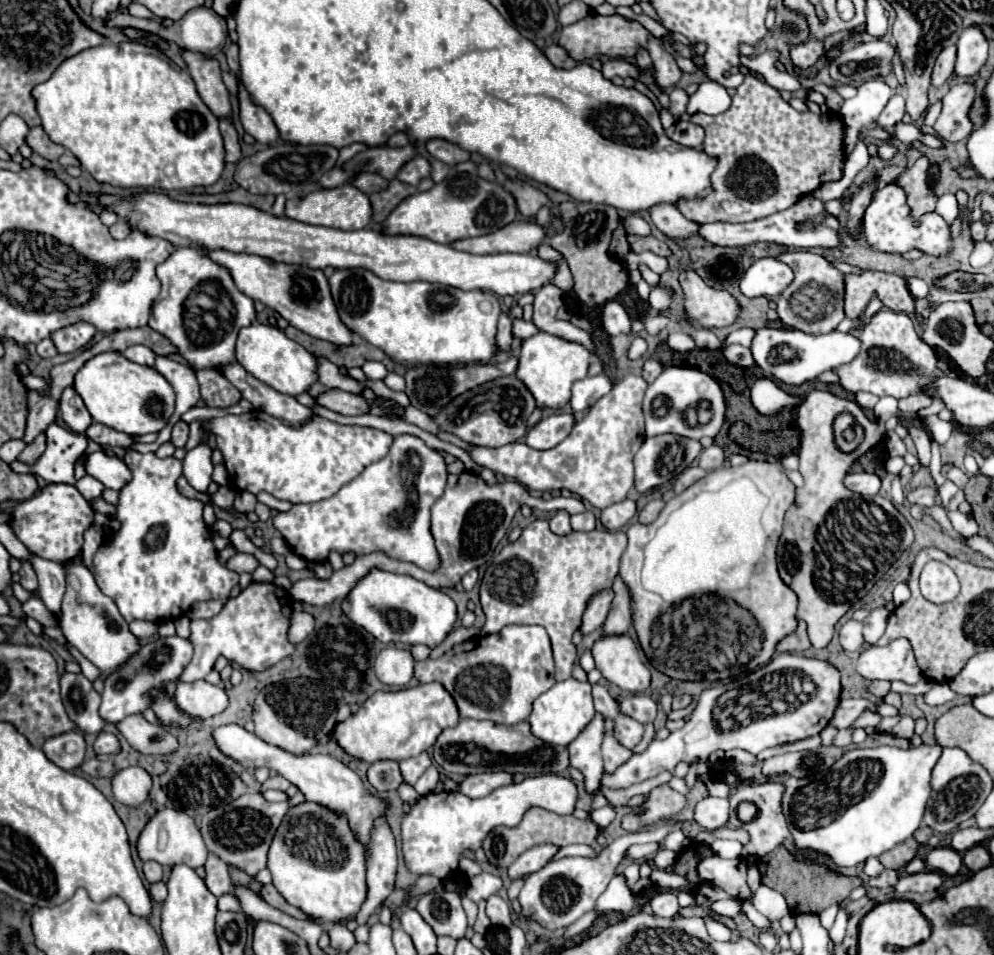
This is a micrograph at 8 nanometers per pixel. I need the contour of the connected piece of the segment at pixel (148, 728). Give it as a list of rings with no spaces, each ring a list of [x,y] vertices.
[[[128,715],[118,723],[118,729],[130,747],[142,755],[168,755],[178,749],[178,739],[174,735],[158,723],[148,723],[142,715]]]

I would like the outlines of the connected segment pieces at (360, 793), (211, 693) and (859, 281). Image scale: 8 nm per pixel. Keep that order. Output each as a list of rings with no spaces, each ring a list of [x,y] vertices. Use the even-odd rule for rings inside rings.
[[[228,723],[228,725],[220,725],[212,729],[212,739],[216,743],[216,747],[224,753],[230,755],[230,759],[242,763],[242,767],[246,769],[258,769],[258,767],[266,767],[270,771],[276,771],[278,775],[286,777],[290,783],[294,783],[306,797],[306,801],[314,801],[320,803],[336,813],[344,813],[350,821],[352,831],[356,831],[358,839],[362,845],[368,845],[368,835],[370,829],[374,825],[374,819],[378,815],[384,815],[386,803],[378,797],[372,797],[360,777],[348,769],[344,763],[340,763],[338,759],[330,757],[330,755],[292,755],[280,747],[268,745],[266,741],[262,741],[260,737],[256,737],[254,733],[248,733],[244,727],[236,725],[236,723]]]
[[[208,681],[178,683],[174,697],[182,711],[198,719],[210,719],[228,707],[226,691]]]
[[[862,271],[860,275],[844,275],[844,283],[846,283],[846,291],[844,291],[846,317],[850,317],[850,319],[860,317],[862,311],[866,309],[868,301],[876,295],[882,299],[882,303],[886,303],[888,309],[914,315],[918,319],[918,323],[924,323],[924,317],[920,313],[914,313],[916,307],[914,307],[912,295],[908,295],[910,299],[904,299],[904,293],[908,293],[908,291],[894,289],[894,277],[888,273]]]

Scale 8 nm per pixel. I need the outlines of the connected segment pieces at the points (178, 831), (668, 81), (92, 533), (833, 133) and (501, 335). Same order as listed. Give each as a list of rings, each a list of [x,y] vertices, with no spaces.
[[[162,809],[148,821],[148,825],[144,827],[144,831],[140,833],[140,839],[138,839],[138,853],[144,861],[154,859],[160,865],[170,865],[170,867],[184,863],[192,869],[204,867],[206,857],[208,857],[204,839],[200,835],[198,827],[194,825],[194,819],[188,817],[186,813],[174,811],[174,809]]]
[[[654,37],[648,39],[646,51],[648,51],[648,55],[650,55],[652,63],[654,63],[654,69],[656,69],[656,75],[654,75],[654,77],[656,77],[658,85],[660,85],[662,89],[676,85],[678,79],[680,79],[680,75],[682,75],[682,71],[678,69],[674,57],[664,51],[662,41],[660,41],[660,39],[654,39]]]
[[[92,525],[86,533],[84,533],[84,545],[82,545],[82,551],[84,551],[84,563],[90,567],[92,563],[92,555],[96,553],[96,549],[100,547],[104,539],[104,533],[102,533],[102,527],[96,527]]]
[[[746,75],[744,83],[736,89],[736,95],[732,97],[730,109],[726,109],[720,115],[706,115],[706,113],[694,113],[690,117],[692,123],[702,125],[706,131],[706,139],[702,149],[708,155],[718,157],[718,167],[712,173],[712,187],[714,193],[706,199],[694,199],[694,201],[680,201],[676,207],[678,211],[696,221],[696,223],[746,223],[764,219],[768,215],[774,215],[778,211],[784,211],[786,207],[792,207],[800,197],[816,191],[822,183],[838,181],[842,177],[842,165],[844,165],[844,127],[838,117],[818,117],[814,113],[800,113],[794,107],[790,107],[778,89],[766,85],[754,75]]]
[[[506,313],[500,315],[496,341],[498,341],[498,349],[500,351],[508,351],[510,349],[510,341],[512,341],[512,319]]]

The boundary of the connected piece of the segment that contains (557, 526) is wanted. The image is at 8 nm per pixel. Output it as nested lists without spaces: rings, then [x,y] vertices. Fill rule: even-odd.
[[[556,511],[556,515],[550,519],[550,529],[557,535],[567,535],[571,533],[570,515],[566,511]]]

